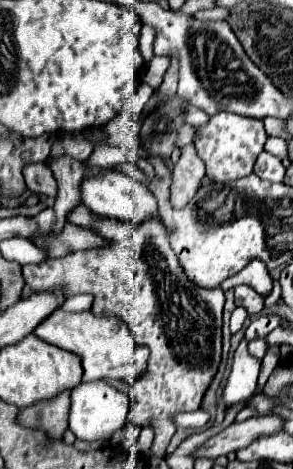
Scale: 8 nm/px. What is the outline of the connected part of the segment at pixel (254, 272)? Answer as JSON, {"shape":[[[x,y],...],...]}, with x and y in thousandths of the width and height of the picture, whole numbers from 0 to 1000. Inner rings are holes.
{"shape":[[[877,548],[877,552],[857,552],[829,578],[816,578],[809,586],[788,586],[775,591],[761,603],[754,603],[754,616],[775,620],[788,612],[809,612],[809,608],[850,608],[863,616],[877,616],[884,625],[898,629],[918,629],[925,625],[925,586],[911,578],[911,565]]]}

